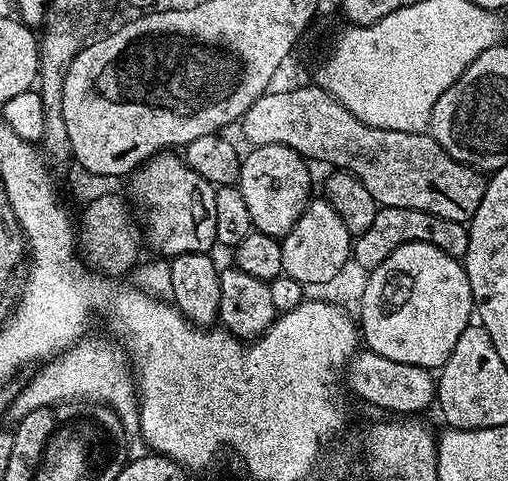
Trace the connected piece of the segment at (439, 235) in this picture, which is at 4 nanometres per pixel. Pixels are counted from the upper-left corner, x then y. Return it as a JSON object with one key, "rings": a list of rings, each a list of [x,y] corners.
{"rings":[[[380,207],[372,225],[365,232],[358,234],[353,241],[353,259],[368,271],[377,268],[397,247],[405,243],[429,243],[451,257],[462,258],[467,250],[467,225],[453,219],[441,219],[425,211],[406,209],[405,207]]]}

